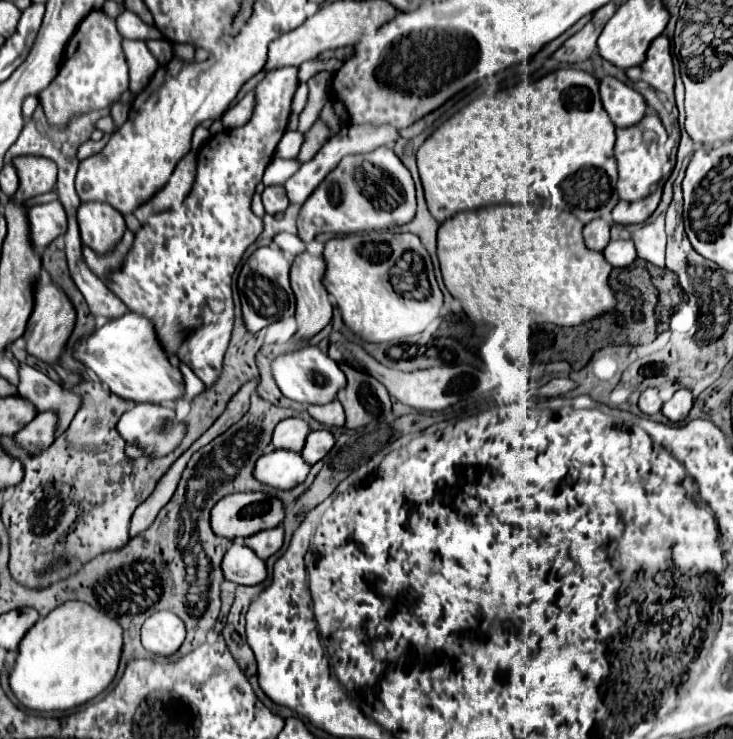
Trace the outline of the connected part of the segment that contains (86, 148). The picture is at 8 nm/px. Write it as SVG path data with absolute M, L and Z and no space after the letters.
M104 136L104 140L102 142L86 142L86 144L82 144L82 148L78 148L78 160L86 160L86 158L90 158L92 154L96 154L96 152L100 152L102 148L104 148L104 144L106 144L106 140L108 140L108 136Z

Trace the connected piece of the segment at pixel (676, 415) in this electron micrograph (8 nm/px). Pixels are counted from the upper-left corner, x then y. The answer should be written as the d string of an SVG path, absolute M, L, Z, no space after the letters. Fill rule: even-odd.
M678 390L664 406L662 406L662 414L672 420L672 422L682 422L686 420L690 408L692 408L692 394L688 390Z

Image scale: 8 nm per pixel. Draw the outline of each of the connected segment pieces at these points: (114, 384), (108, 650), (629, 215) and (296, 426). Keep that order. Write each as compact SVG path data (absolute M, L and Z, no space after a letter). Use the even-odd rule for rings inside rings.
M134 312L106 322L102 328L96 328L90 338L78 342L76 358L82 360L86 368L92 368L98 378L124 400L166 404L176 402L184 394L182 372L180 368L174 368L162 352L154 324Z
M66 602L38 620L18 648L18 660L10 672L16 698L30 710L70 710L100 692L116 676L122 656L122 626L90 604Z
M654 190L650 196L646 196L642 200L618 202L618 206L614 206L612 220L616 224L642 224L656 210L660 196L662 196L662 190Z
M286 418L282 420L274 432L272 432L272 440L270 444L276 450L290 450L290 452L302 452L306 436L308 436L310 428L302 418Z

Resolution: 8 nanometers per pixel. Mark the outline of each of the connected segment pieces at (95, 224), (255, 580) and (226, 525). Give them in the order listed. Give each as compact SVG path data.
M102 202L80 204L78 224L82 234L82 244L92 248L98 256L108 254L122 240L126 224L118 210Z
M232 544L222 558L224 578L234 584L260 584L266 578L266 564L244 544Z
M248 492L248 494L228 494L218 504L214 504L210 512L210 526L216 536L234 540L234 538L248 538L260 530L268 530L278 526L284 520L284 508L278 498L272 498L264 492Z

